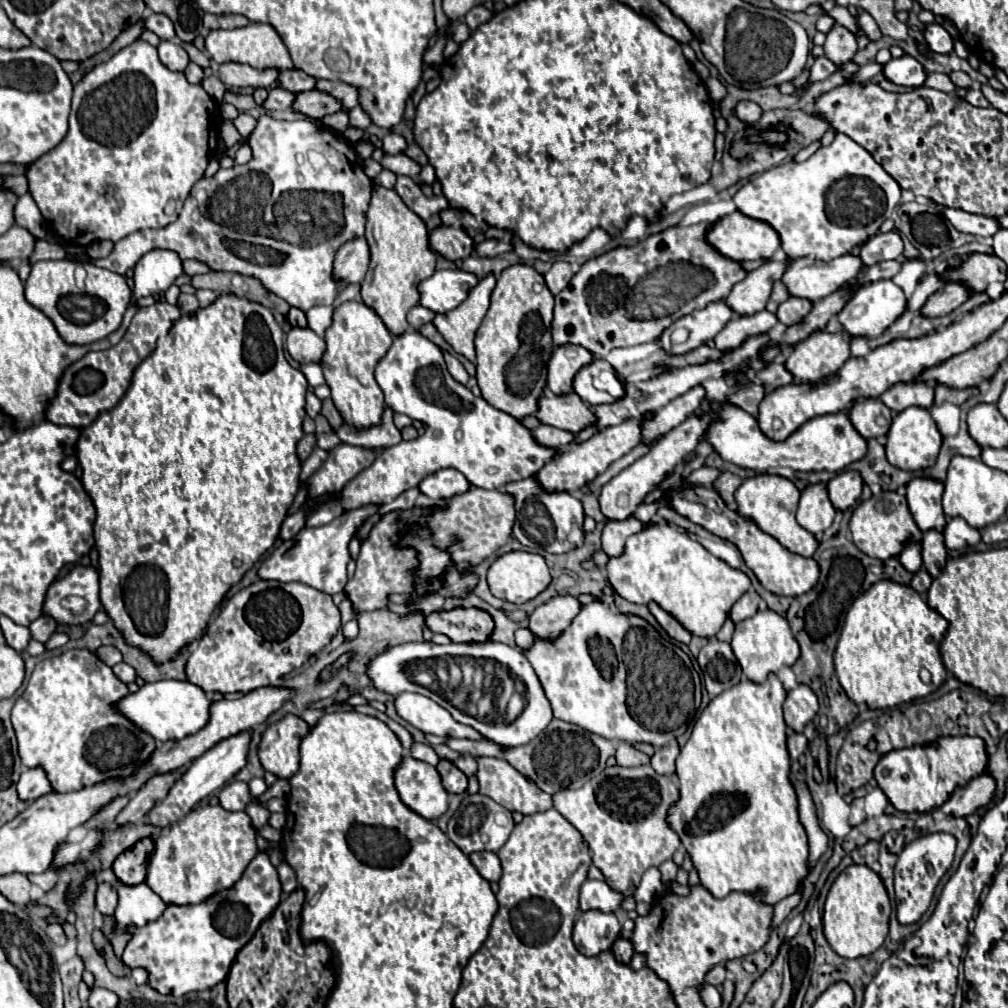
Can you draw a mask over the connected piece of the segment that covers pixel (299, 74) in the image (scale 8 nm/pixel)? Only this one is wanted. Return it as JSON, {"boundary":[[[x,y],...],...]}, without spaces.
{"boundary":[[[294,68],[294,70],[282,70],[280,72],[280,86],[290,90],[290,92],[306,92],[306,90],[314,90],[316,88],[316,78],[308,76],[306,72]]]}

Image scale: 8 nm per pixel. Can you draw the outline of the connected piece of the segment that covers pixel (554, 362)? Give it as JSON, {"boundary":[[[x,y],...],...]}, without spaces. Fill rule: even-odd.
{"boundary":[[[562,344],[558,346],[550,360],[548,360],[548,388],[554,394],[564,394],[572,390],[572,378],[574,374],[590,364],[594,360],[592,352],[588,352],[582,346],[574,346],[574,344]]]}

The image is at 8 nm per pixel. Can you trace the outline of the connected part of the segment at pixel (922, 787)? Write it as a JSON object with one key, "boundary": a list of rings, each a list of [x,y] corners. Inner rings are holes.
{"boundary":[[[944,736],[932,744],[892,750],[880,758],[874,778],[890,804],[900,812],[930,812],[944,804],[956,786],[964,786],[986,770],[984,740],[972,736]]]}

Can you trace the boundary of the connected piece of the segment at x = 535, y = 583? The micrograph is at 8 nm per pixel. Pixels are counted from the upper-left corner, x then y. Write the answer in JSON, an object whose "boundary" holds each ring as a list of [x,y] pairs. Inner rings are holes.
{"boundary":[[[506,552],[492,562],[488,570],[488,586],[496,598],[524,604],[538,596],[552,576],[540,554]]]}

